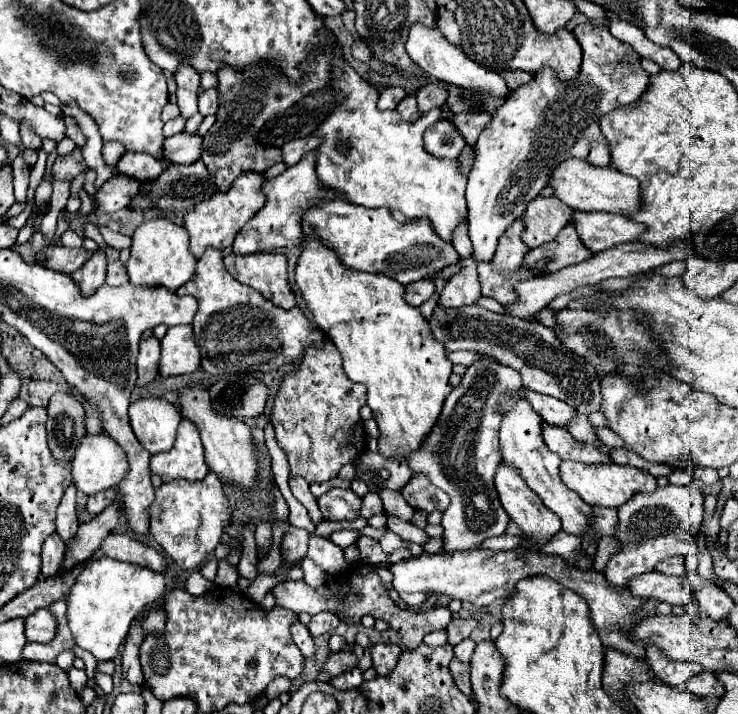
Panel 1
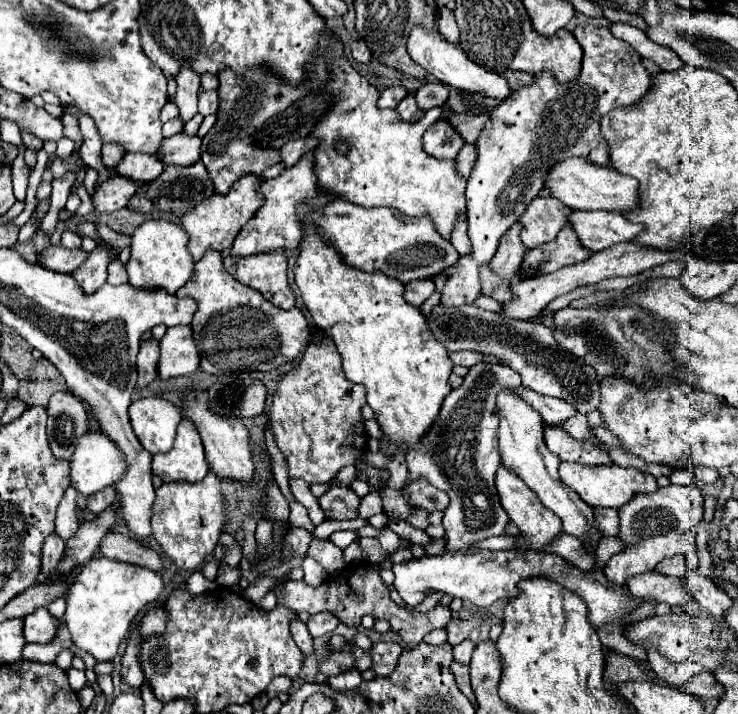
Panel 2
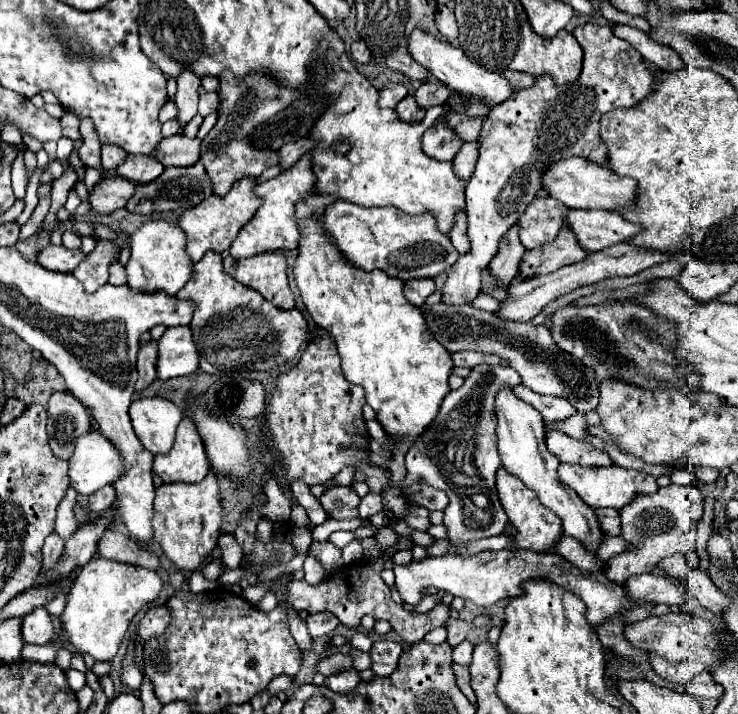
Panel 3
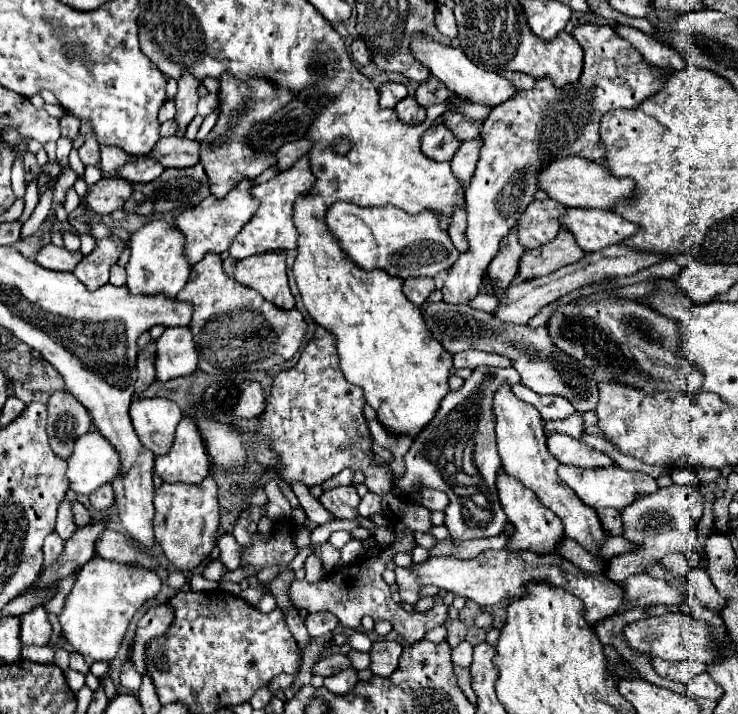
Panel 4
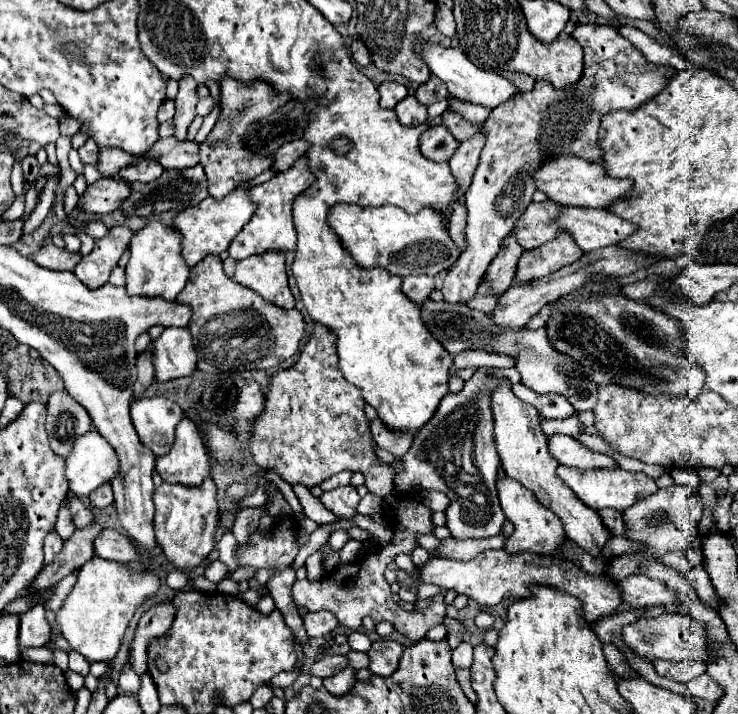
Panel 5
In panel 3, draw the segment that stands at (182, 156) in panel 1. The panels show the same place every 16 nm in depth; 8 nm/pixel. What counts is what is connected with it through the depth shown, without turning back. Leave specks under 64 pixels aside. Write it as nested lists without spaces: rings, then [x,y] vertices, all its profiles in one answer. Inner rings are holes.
[[[176,134],[164,138],[152,154],[163,166],[192,166],[200,160],[200,140]]]

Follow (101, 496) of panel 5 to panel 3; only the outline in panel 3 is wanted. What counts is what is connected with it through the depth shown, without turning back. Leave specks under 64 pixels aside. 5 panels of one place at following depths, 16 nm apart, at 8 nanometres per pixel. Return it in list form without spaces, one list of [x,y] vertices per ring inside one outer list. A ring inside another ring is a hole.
[[[112,486],[108,488],[102,488],[100,492],[94,492],[90,498],[88,498],[88,510],[92,512],[104,512],[106,508],[110,508],[116,500],[116,492]]]

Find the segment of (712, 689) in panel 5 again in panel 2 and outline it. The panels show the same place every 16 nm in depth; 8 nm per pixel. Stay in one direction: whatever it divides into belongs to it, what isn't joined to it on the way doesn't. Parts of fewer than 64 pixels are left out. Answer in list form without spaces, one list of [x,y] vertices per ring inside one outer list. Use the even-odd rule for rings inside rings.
[[[708,670],[696,674],[686,684],[686,690],[698,698],[720,698],[722,696],[722,686],[716,684],[716,680],[712,680],[712,672]]]

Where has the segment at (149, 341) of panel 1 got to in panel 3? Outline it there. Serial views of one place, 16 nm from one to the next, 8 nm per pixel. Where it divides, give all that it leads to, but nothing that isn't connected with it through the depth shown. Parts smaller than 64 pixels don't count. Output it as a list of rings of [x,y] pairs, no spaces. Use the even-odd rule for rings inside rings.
[[[150,340],[150,342],[140,346],[138,364],[136,364],[136,368],[138,368],[136,390],[146,388],[156,378],[156,358],[158,358],[158,344],[156,344],[156,340]]]

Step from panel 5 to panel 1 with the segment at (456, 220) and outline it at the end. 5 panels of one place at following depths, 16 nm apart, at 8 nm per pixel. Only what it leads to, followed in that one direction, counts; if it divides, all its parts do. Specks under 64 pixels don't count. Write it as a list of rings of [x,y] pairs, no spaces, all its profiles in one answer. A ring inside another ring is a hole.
[[[460,224],[454,232],[454,240],[452,240],[452,246],[456,248],[458,256],[460,258],[470,258],[474,252],[472,252],[472,242],[468,238],[468,226]]]

